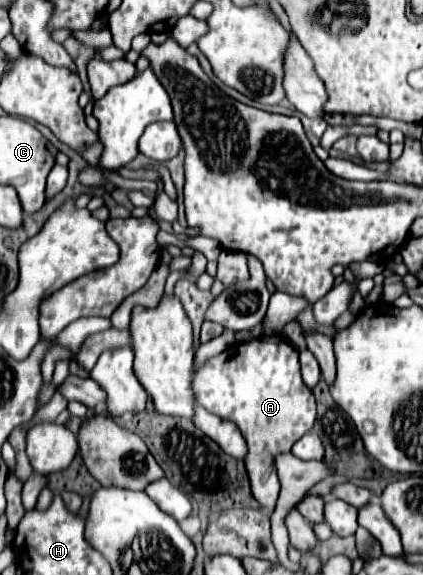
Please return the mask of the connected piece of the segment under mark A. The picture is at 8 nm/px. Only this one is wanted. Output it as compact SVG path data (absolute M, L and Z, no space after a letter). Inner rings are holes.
M262 336L234 344L198 368L194 390L198 392L198 404L220 418L232 420L240 428L248 442L244 462L254 498L272 512L280 492L274 458L290 452L292 444L300 440L316 420L314 394L302 382L298 352L282 336Z

